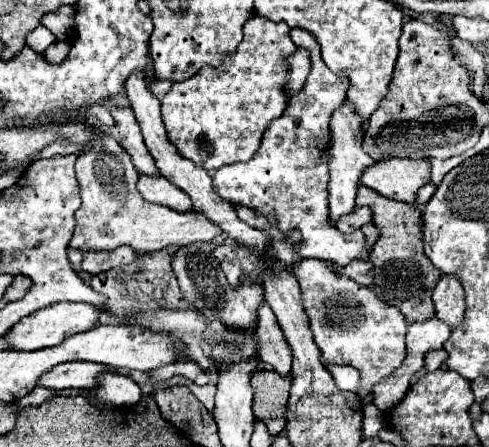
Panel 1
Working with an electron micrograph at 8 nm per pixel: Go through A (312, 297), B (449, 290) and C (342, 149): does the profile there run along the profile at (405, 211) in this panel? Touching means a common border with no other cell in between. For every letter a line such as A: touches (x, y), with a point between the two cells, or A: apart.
A: touches (391, 305)
B: touches (432, 294)
C: touches (355, 196)

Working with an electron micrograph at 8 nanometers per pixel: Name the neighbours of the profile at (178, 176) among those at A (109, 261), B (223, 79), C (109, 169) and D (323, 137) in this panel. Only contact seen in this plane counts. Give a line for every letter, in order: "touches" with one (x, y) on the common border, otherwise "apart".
A: apart
B: touches (174, 143)
C: touches (210, 220)
D: touches (218, 191)

